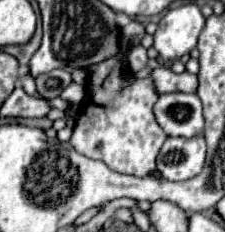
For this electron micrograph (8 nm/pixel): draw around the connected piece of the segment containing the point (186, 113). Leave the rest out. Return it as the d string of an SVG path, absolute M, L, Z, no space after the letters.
M167 93L155 103L159 127L173 137L197 137L203 133L203 111L197 93Z

